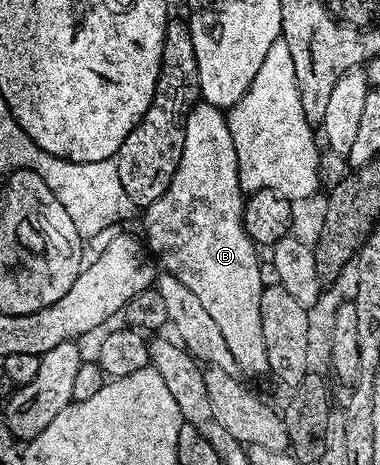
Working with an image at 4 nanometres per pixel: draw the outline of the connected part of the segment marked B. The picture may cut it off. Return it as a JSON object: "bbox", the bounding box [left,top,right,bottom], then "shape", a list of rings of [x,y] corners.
{"bbox":[142,100,268,375],"shape":[[[200,100],[195,103],[195,106],[191,109],[187,117],[187,123],[185,124],[185,148],[181,152],[181,164],[177,164],[177,172],[173,176],[173,180],[165,193],[153,205],[146,207],[144,214],[147,215],[143,218],[144,232],[142,231],[142,233],[145,235],[145,245],[157,259],[158,265],[166,273],[177,276],[177,280],[181,280],[181,284],[185,284],[185,288],[189,288],[189,292],[193,292],[193,296],[197,296],[197,300],[201,300],[201,305],[205,308],[205,312],[209,312],[209,316],[213,316],[213,324],[217,324],[217,328],[221,328],[221,336],[225,336],[225,344],[233,356],[235,366],[238,369],[243,369],[244,372],[242,371],[242,373],[244,375],[266,375],[268,373],[268,366],[265,335],[262,332],[261,324],[261,296],[265,287],[265,280],[263,280],[263,270],[259,267],[260,251],[247,234],[247,229],[243,223],[244,201],[245,193],[239,186],[237,150],[234,147],[233,136],[230,134],[230,124],[227,123],[227,115],[224,111],[218,110],[215,106],[210,106],[209,103]]]}

